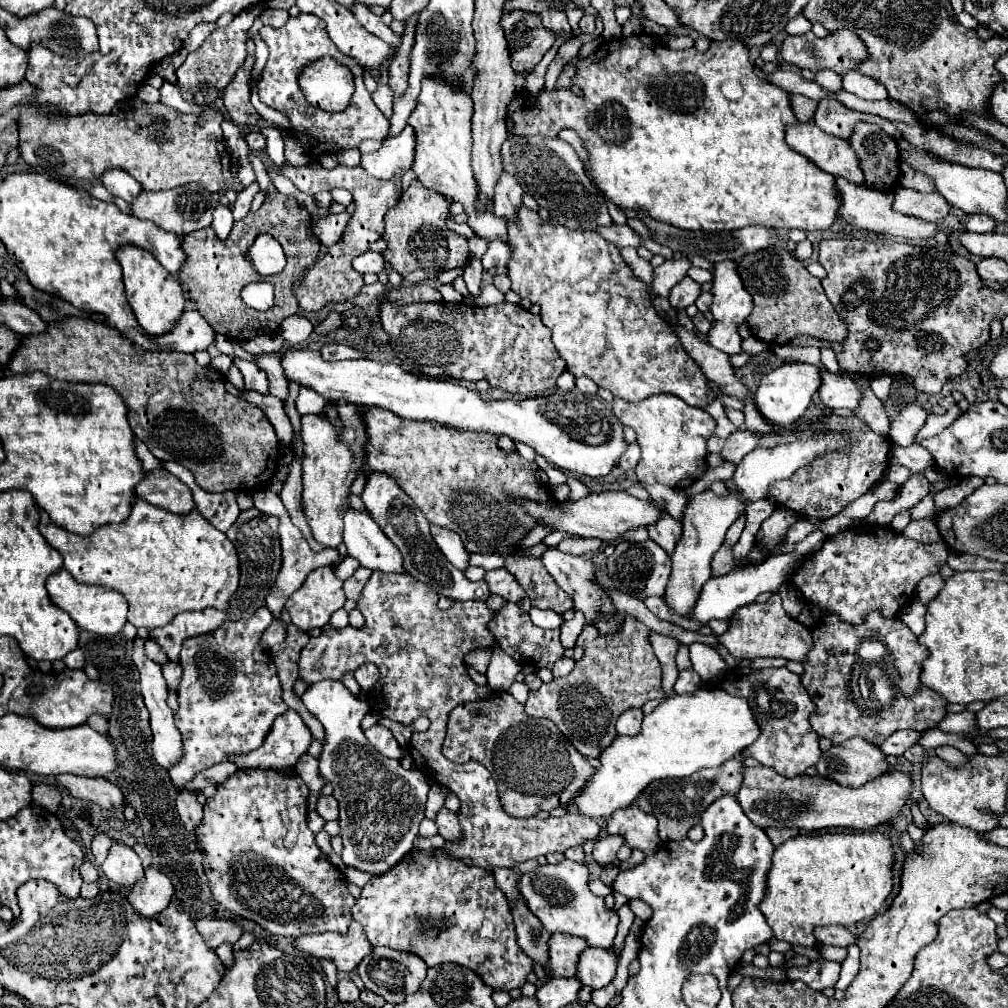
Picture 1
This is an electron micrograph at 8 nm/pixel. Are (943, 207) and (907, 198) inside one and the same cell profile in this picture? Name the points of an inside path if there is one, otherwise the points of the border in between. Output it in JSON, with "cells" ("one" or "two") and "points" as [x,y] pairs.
{"cells":"one","points":[[925,198]]}

